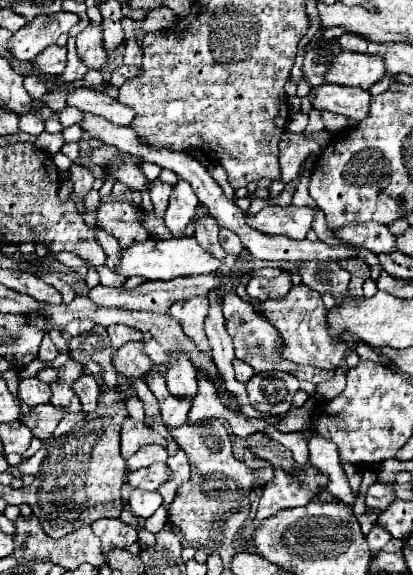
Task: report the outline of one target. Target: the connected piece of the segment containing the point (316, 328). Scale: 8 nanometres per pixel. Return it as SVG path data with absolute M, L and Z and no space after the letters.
M298 285L292 287L286 297L280 299L266 299L260 303L264 317L276 327L278 335L282 335L284 345L280 347L282 351L282 359L288 359L292 363L298 365L312 365L312 367L320 367L320 369L336 369L342 359L346 357L346 349L348 345L330 333L328 329L328 321L326 321L326 307L322 301L322 295L312 291L306 285Z

